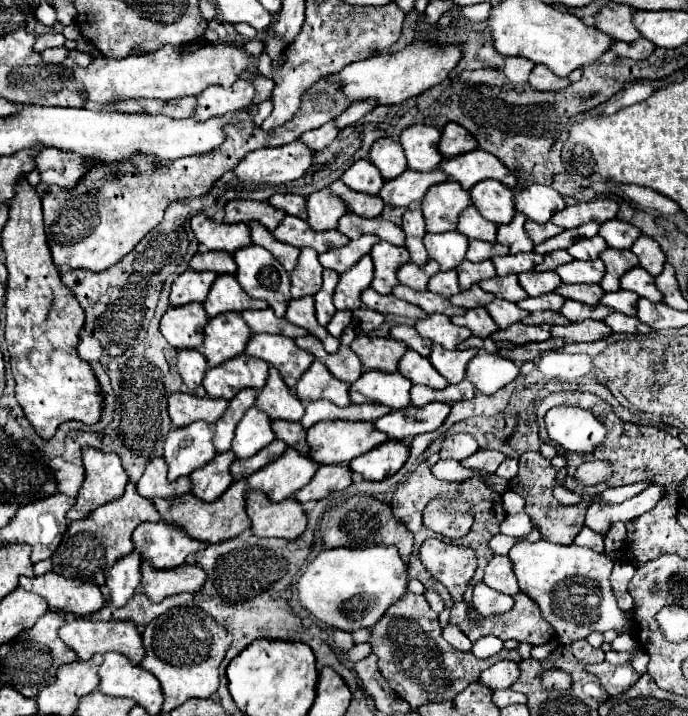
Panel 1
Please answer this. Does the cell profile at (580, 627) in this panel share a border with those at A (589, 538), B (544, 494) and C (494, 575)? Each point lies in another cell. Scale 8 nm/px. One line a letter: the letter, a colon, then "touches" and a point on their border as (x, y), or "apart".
A: touches (588, 548)
B: touches (555, 542)
C: touches (514, 573)

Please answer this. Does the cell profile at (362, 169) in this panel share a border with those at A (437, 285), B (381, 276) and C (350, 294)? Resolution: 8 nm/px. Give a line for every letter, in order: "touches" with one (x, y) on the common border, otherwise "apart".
A: apart
B: apart
C: apart

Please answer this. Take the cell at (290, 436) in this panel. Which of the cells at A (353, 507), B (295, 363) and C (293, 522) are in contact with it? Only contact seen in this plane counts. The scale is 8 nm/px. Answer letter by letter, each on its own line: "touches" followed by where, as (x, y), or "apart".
A: apart
B: apart
C: apart

